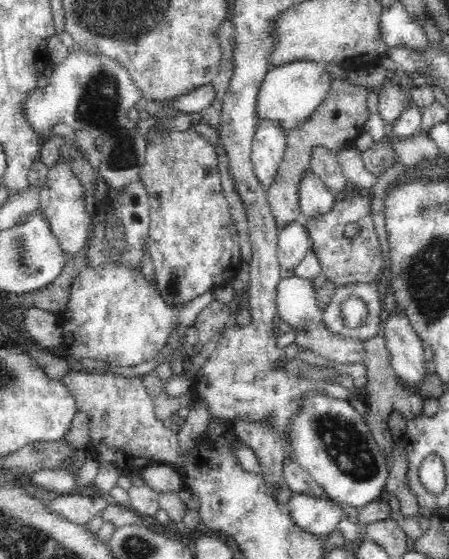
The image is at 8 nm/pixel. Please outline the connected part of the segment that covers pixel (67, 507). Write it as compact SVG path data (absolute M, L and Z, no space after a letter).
M65 493L53 497L48 504L48 509L53 514L60 514L68 518L69 522L89 522L106 507L104 495L83 496L80 494Z

